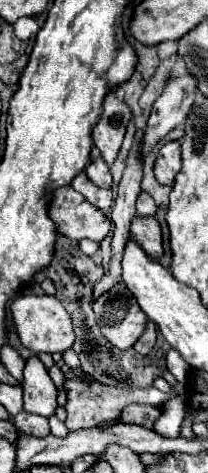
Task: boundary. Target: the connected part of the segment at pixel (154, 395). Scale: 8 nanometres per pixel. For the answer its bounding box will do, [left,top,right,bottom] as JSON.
[65,380,177,432]

